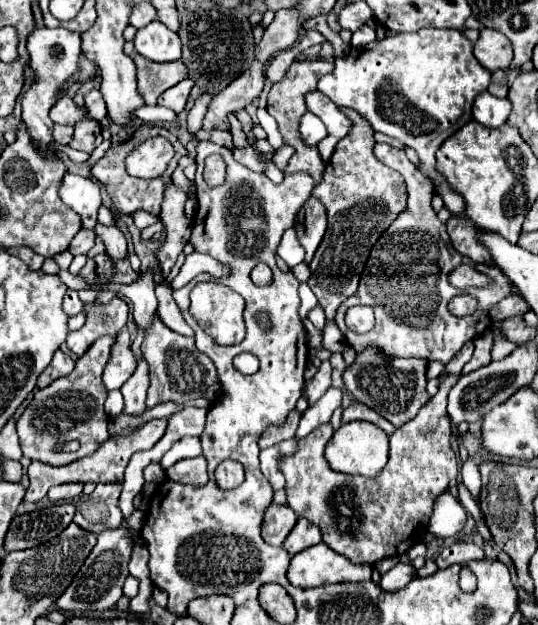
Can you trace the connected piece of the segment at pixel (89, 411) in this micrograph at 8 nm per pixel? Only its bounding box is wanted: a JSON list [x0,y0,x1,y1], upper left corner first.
[16,336,116,466]

